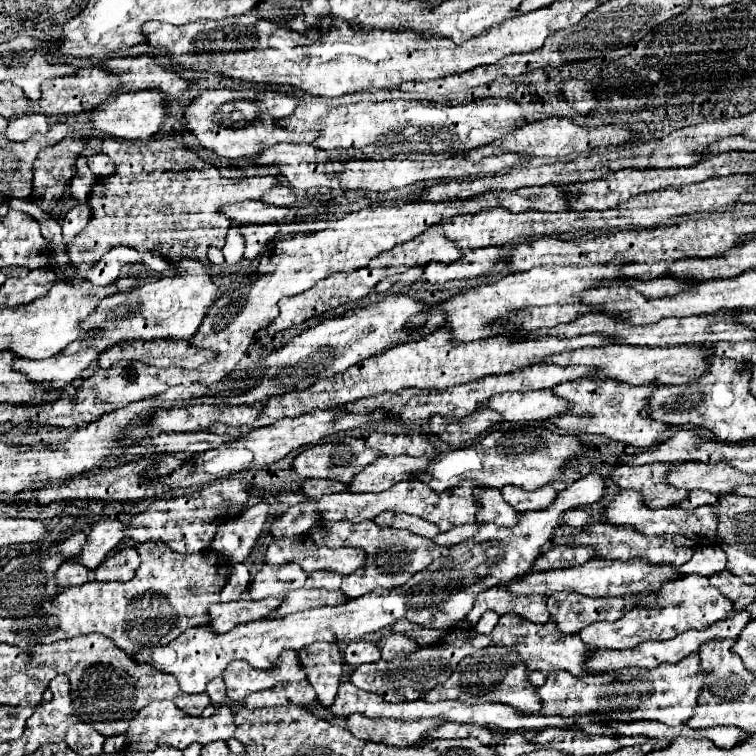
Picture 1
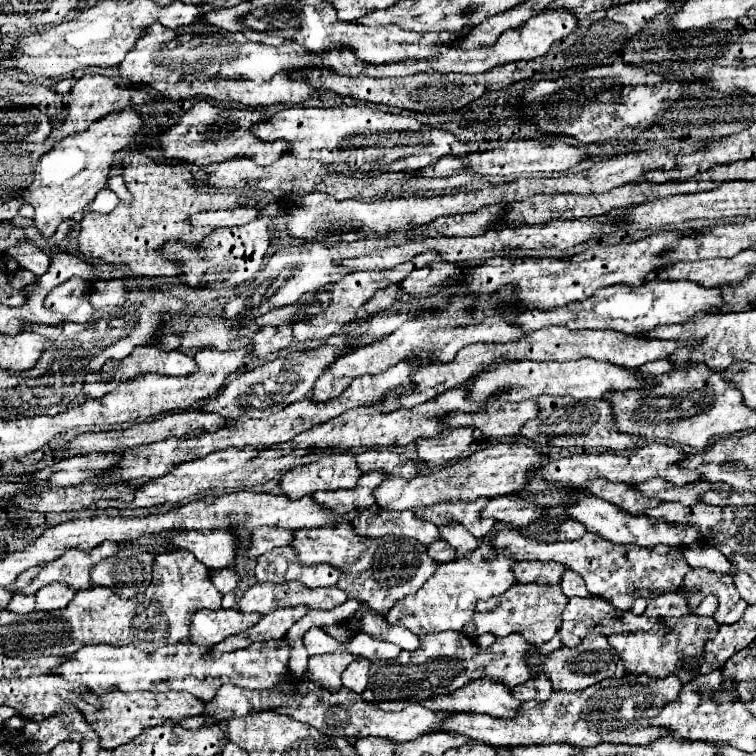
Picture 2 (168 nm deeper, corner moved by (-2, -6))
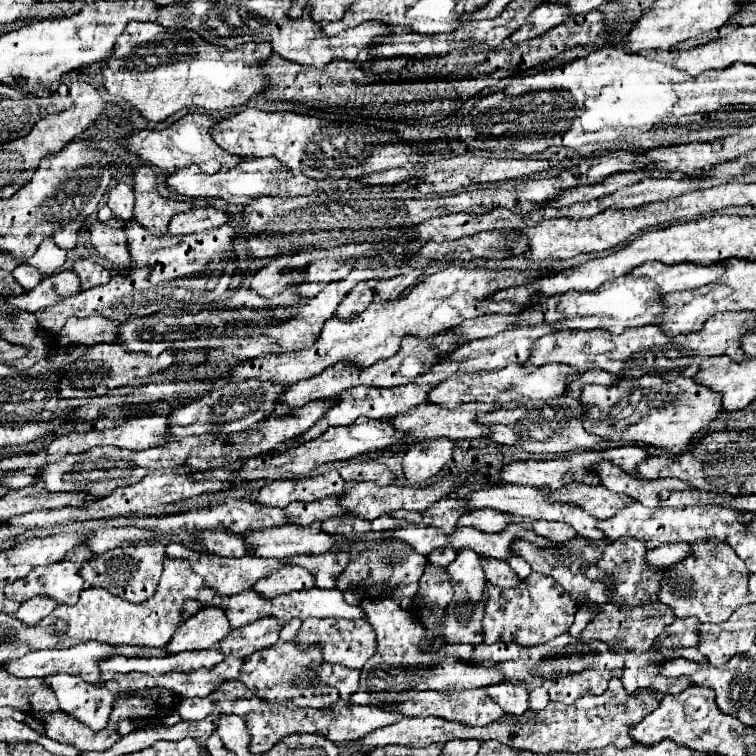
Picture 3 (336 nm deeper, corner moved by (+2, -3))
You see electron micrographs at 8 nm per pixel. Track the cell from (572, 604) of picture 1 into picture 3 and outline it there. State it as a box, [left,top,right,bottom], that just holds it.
[583,603,673,653]

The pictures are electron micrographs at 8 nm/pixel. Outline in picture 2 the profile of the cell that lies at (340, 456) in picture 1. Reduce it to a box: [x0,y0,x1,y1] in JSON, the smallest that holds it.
[281,452,361,498]

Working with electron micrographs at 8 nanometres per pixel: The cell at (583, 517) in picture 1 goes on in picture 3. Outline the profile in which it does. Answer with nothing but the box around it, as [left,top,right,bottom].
[533,521,577,543]

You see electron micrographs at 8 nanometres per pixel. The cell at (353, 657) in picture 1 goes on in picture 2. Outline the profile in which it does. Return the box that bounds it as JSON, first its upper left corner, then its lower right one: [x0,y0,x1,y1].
[341,658,371,692]

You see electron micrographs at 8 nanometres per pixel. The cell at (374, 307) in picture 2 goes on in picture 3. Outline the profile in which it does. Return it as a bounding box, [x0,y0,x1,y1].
[335,285,373,319]

